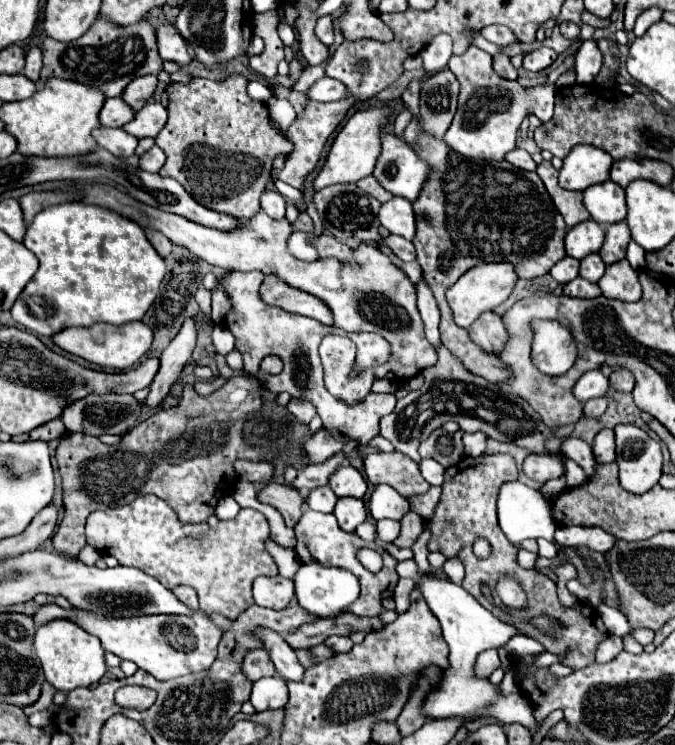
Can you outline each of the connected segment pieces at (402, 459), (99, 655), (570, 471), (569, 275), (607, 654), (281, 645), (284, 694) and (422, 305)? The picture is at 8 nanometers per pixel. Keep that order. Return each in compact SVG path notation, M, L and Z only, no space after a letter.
M370 452L364 458L364 470L372 484L388 484L404 498L424 494L430 484L422 478L418 464L400 452Z
M52 620L52 622L42 624L34 636L34 652L42 662L46 680L56 690L64 690L64 692L70 692L80 686L88 688L90 684L100 682L100 678L108 670L104 662L104 650L100 646L100 640L84 632L72 620Z
M566 460L566 482L568 482L568 488L576 488L586 482L586 474L582 472L582 468L574 464L574 460Z
M566 256L566 258L562 258L560 262L556 262L552 266L550 274L552 274L552 278L558 284L568 284L570 280L574 280L578 276L578 268L580 268L580 262L574 260L574 258L570 258L570 256Z
M610 635L598 644L598 650L596 650L596 662L600 662L600 664L610 662L610 660L614 660L621 652L622 638Z
M264 628L258 630L258 636L264 640L264 648L270 652L270 658L276 666L276 672L284 678L284 680L304 680L304 668L296 658L296 652L284 642L282 636L278 636L276 632L266 632Z
M272 676L264 680L256 680L250 696L252 706L262 712L262 710L278 710L284 708L288 702L288 686L282 678Z
M424 280L416 286L416 294L418 294L418 310L424 320L424 328L426 328L426 338L430 340L430 344L438 344L440 342L440 334L438 334L438 316L440 314L438 314L434 296L428 290Z

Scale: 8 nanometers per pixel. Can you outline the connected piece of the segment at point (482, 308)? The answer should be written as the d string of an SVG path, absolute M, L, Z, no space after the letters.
M484 262L478 268L472 268L464 276L460 276L458 282L446 290L446 298L448 298L448 304L452 308L454 322L460 328L470 328L470 324L482 312L494 310L498 304L502 304L512 294L516 280L518 280L518 276L516 276L512 264L508 264L508 262Z

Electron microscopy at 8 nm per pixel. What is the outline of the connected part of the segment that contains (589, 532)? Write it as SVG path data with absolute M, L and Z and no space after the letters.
M564 526L556 528L556 542L562 546L590 548L596 552L608 552L618 542L616 536L604 532L598 526Z

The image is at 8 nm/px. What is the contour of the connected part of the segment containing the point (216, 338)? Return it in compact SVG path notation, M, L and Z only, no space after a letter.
M218 324L218 326L212 330L212 344L214 344L214 348L216 348L218 354L226 356L228 352L234 350L234 336L232 336L226 328L222 328L222 326Z

